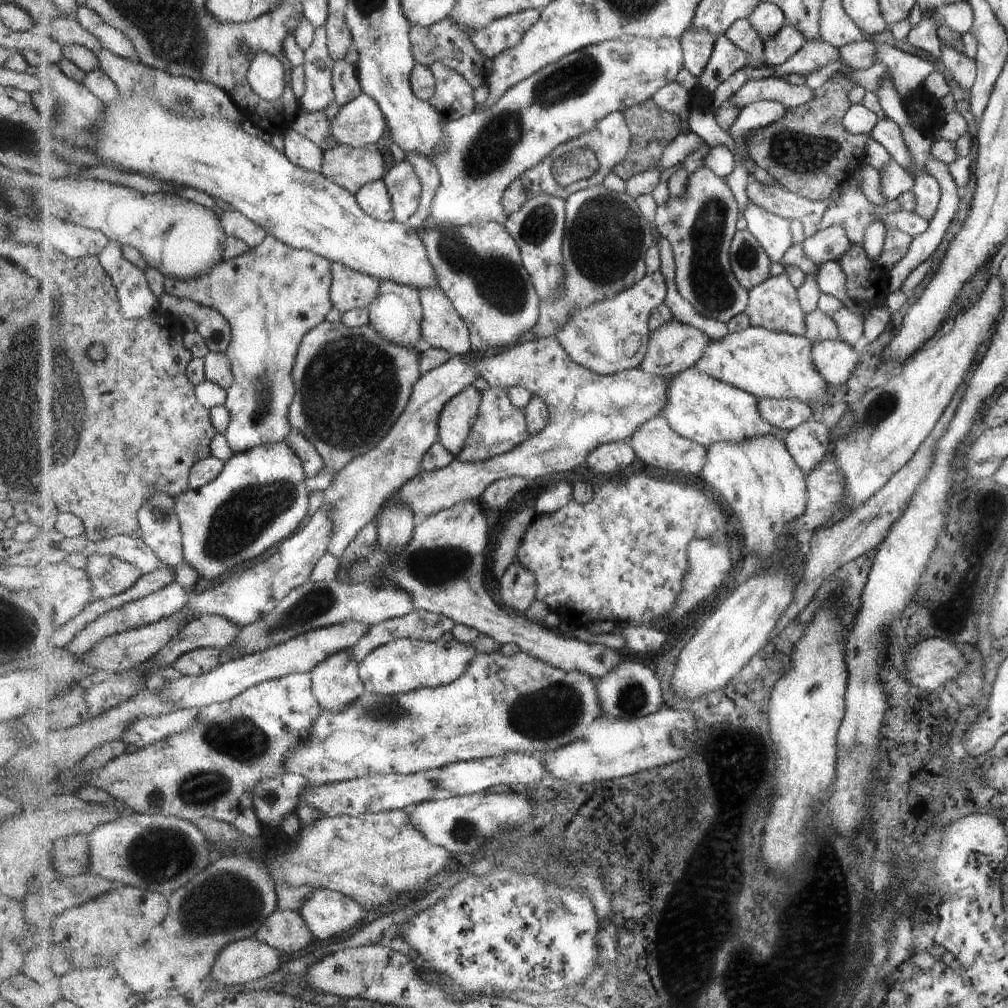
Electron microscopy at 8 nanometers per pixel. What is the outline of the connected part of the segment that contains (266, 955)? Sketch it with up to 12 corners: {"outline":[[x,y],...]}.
{"outline":[[256,937],[227,944],[213,978],[243,986],[281,968],[275,948]]}

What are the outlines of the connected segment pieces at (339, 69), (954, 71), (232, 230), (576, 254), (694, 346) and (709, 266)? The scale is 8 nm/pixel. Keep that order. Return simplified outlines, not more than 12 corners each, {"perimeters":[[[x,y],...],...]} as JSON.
{"perimeters":[[[335,61],[332,83],[339,107],[363,93],[357,66]],[[938,44],[947,74],[961,90],[969,90],[975,77],[973,59]],[[235,208],[221,219],[226,236],[248,248],[268,234]],[[602,185],[566,199],[563,298],[531,338],[646,276],[656,242],[633,196]],[[679,320],[650,332],[640,368],[671,378],[697,367],[709,342]],[[703,164],[685,198],[658,206],[679,294],[725,323],[750,291],[731,242],[741,212],[725,178]]]}

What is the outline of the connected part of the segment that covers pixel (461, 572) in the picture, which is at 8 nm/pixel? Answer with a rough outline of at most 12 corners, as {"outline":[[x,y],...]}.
{"outline":[[473,502],[377,542],[343,582],[395,583],[561,670],[605,678],[623,658],[511,614],[485,588],[488,518]]}

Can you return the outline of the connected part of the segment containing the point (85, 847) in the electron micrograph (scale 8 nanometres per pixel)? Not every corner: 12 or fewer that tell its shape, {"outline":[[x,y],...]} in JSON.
{"outline":[[88,835],[59,838],[54,870],[62,877],[90,872]]}

